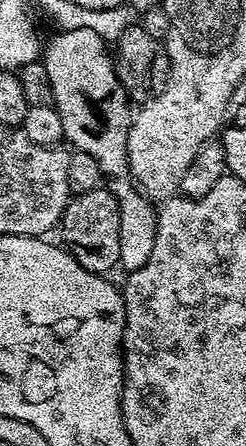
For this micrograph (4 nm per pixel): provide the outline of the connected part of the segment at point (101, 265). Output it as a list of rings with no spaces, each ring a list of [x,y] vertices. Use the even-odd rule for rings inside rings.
[[[99,187],[71,196],[60,222],[61,229],[64,247],[78,260],[80,267],[103,275],[109,274],[109,269],[119,268],[120,207],[109,188]]]

